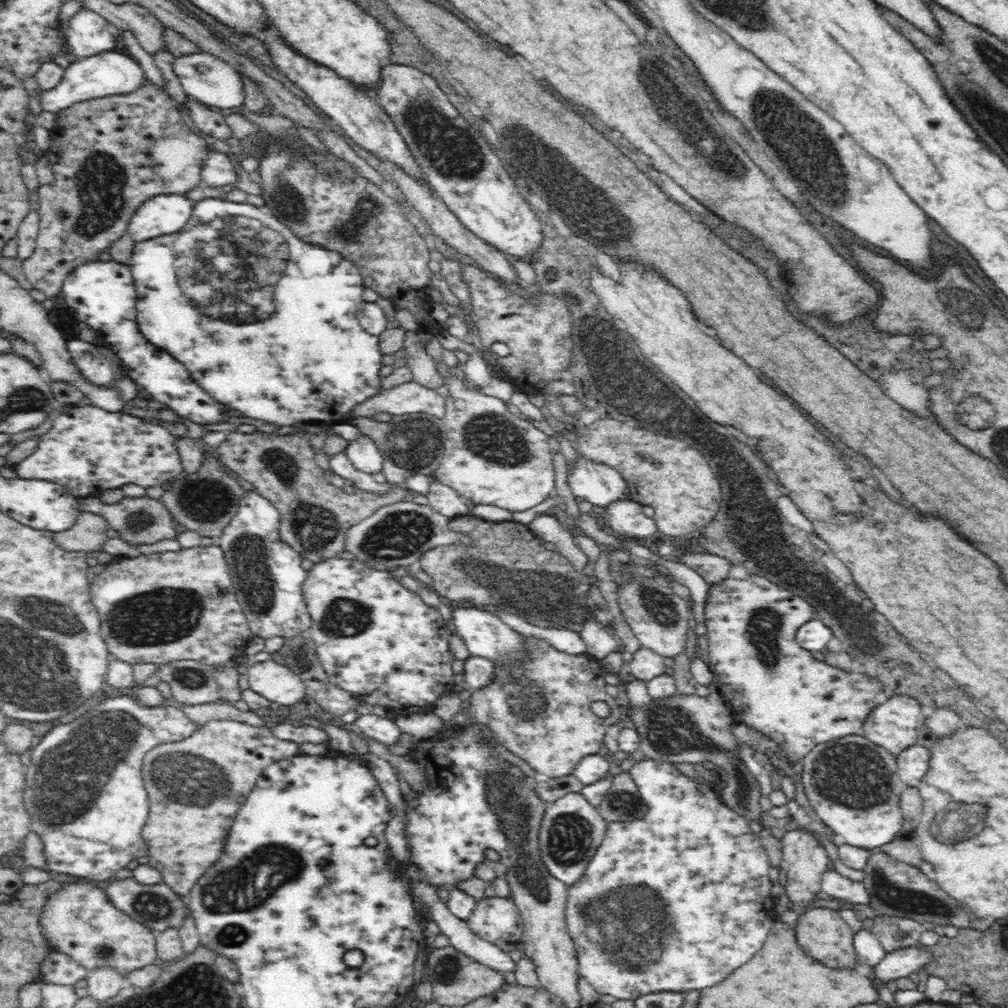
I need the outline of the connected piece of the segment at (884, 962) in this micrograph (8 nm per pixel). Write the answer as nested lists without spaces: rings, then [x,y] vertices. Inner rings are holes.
[[[922,944],[912,946],[912,948],[902,948],[902,950],[886,954],[876,966],[868,968],[874,972],[872,976],[868,974],[868,978],[872,980],[874,986],[888,984],[890,980],[908,978],[912,972],[922,968],[928,960],[930,960],[930,954],[922,950]]]

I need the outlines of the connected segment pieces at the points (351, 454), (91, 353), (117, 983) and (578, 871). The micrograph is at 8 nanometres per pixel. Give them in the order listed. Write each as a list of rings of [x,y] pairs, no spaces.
[[[360,434],[354,440],[350,440],[344,452],[348,454],[348,458],[354,464],[354,468],[360,470],[362,474],[372,476],[374,472],[382,470],[382,460],[384,458],[382,458],[376,442],[366,434]]]
[[[72,340],[68,342],[68,350],[78,366],[78,370],[96,386],[110,386],[114,384],[114,372],[110,368],[110,362],[100,354],[100,350],[94,344]]]
[[[108,966],[92,970],[86,976],[86,980],[88,980],[88,994],[96,1004],[110,1002],[128,986],[128,978],[118,974],[118,970],[112,970]]]
[[[570,792],[548,804],[540,828],[540,858],[550,874],[568,886],[574,886],[586,872],[588,862],[596,854],[608,830],[608,820],[600,816],[600,808],[592,808],[578,792]]]

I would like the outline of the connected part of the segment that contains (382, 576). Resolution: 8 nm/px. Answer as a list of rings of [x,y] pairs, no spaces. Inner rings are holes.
[[[344,558],[316,562],[308,570],[304,582],[304,602],[312,616],[308,636],[316,646],[320,666],[334,686],[348,690],[360,702],[386,706],[398,716],[430,714],[434,710],[432,704],[440,698],[440,694],[452,688],[452,682],[448,682],[452,680],[452,656],[448,652],[450,628],[444,626],[438,610],[432,610],[418,594],[406,590],[402,584],[398,584],[398,580],[392,580],[390,572],[382,572],[358,560]]]

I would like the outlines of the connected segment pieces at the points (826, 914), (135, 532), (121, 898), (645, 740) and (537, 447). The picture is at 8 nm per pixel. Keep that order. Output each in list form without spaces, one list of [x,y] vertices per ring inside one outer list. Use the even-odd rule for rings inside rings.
[[[812,908],[808,912],[804,912],[798,918],[798,926],[796,926],[796,936],[800,946],[818,962],[824,962],[826,966],[832,968],[840,968],[840,966],[848,966],[848,968],[856,968],[858,964],[858,956],[856,956],[856,948],[854,948],[854,932],[848,928],[848,924],[840,918],[840,912],[828,910],[828,908]]]
[[[126,496],[124,500],[120,500],[118,504],[104,504],[102,500],[94,502],[94,514],[98,514],[102,520],[108,518],[110,522],[110,530],[118,532],[118,540],[126,542],[128,546],[140,548],[140,546],[152,546],[164,540],[178,540],[180,538],[180,526],[176,524],[176,520],[172,518],[170,510],[160,502],[160,500],[152,500],[148,496],[142,498],[130,498]]]
[[[124,878],[120,882],[112,882],[112,886],[104,886],[104,894],[108,894],[108,900],[118,910],[126,912],[136,922],[148,926],[156,934],[162,934],[168,928],[180,930],[180,926],[184,924],[184,920],[190,916],[190,910],[184,904],[184,896],[176,894],[164,882],[162,884],[154,884],[154,886],[146,886],[146,884],[140,884],[136,878]]]
[[[672,694],[660,700],[650,700],[644,706],[626,706],[624,708],[626,720],[622,726],[632,728],[638,732],[640,736],[640,746],[636,748],[636,752],[646,754],[646,758],[654,758],[654,760],[664,760],[664,762],[672,762],[672,764],[704,764],[704,762],[712,762],[720,768],[724,768],[730,776],[728,780],[728,790],[722,792],[722,800],[730,810],[736,810],[740,816],[746,816],[750,822],[756,822],[760,826],[764,826],[762,822],[762,806],[760,806],[760,784],[758,780],[750,774],[750,770],[746,768],[746,764],[742,762],[740,754],[730,754],[730,752],[722,752],[722,754],[714,754],[710,744],[710,732],[718,734],[718,736],[730,736],[730,732],[726,732],[724,728],[734,726],[734,714],[732,708],[728,706],[728,700],[722,694],[708,694],[708,696],[698,696],[698,694]]]
[[[450,376],[448,392],[450,394],[446,398],[446,414],[442,418],[446,424],[444,456],[440,460],[440,466],[428,476],[428,480],[430,482],[438,480],[440,484],[460,494],[462,498],[472,500],[474,504],[490,504],[510,512],[524,512],[546,500],[546,496],[550,496],[554,486],[554,464],[548,436],[542,430],[534,428],[528,418],[518,418],[510,414],[506,408],[508,402],[472,392],[462,384],[462,380]]]

